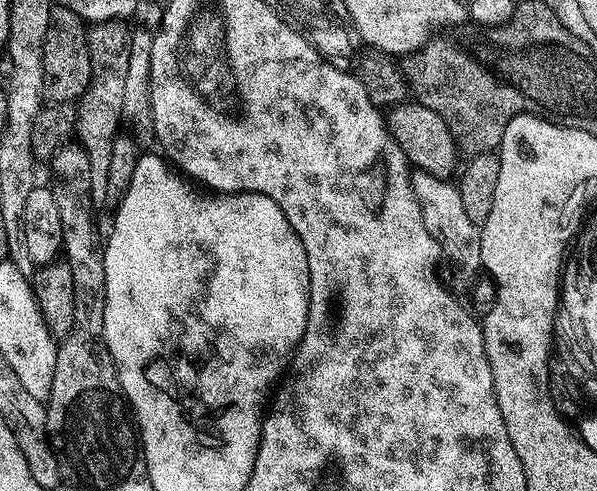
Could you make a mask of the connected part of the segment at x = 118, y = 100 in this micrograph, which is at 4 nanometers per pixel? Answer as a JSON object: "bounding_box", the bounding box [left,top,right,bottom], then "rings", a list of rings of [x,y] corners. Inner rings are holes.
{"bounding_box":[74,20,133,174],"rings":[[[107,20],[105,23],[92,25],[87,33],[91,81],[85,94],[75,104],[74,133],[89,158],[89,168],[93,174],[106,174],[109,170],[113,142],[120,131],[121,116],[125,114],[125,83],[133,53],[128,26],[124,21]],[[91,154],[93,156],[89,156]]]}

